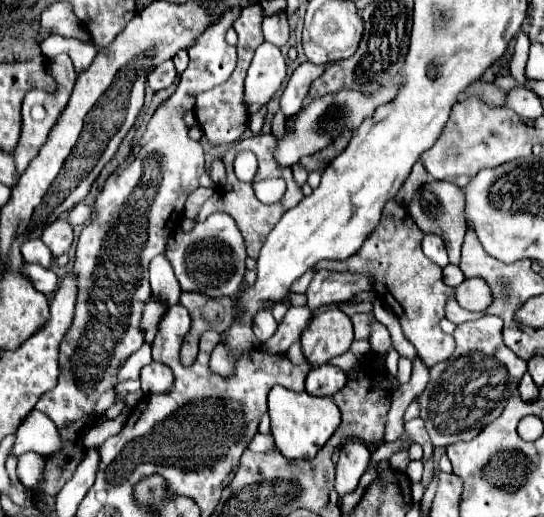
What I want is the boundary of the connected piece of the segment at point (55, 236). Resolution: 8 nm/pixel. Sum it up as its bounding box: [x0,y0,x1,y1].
[41,218,73,256]

